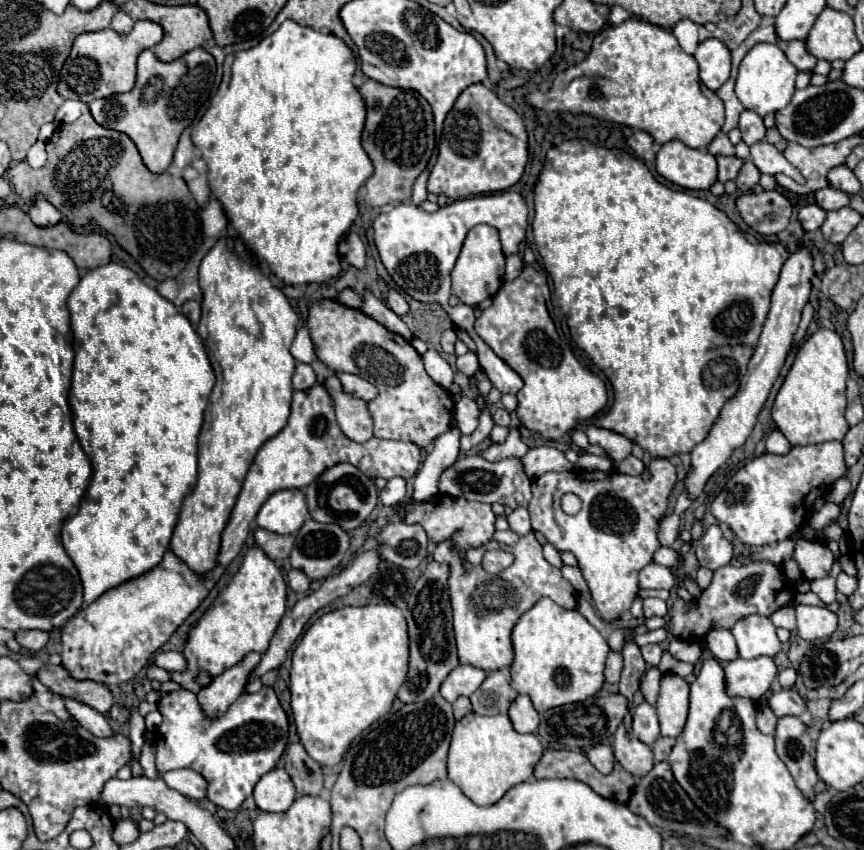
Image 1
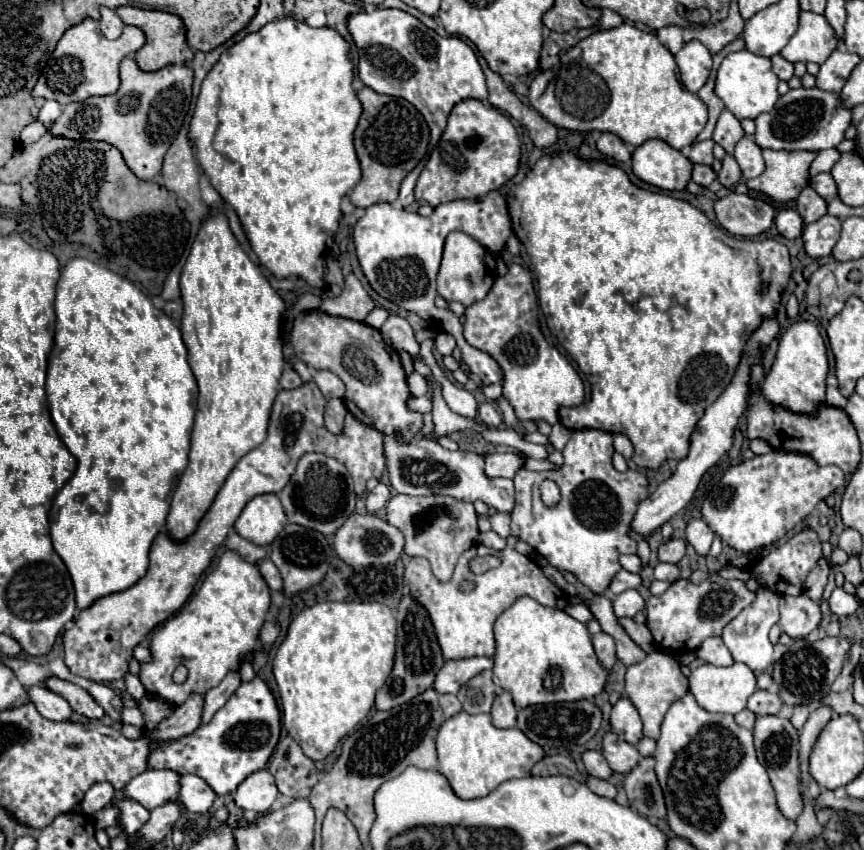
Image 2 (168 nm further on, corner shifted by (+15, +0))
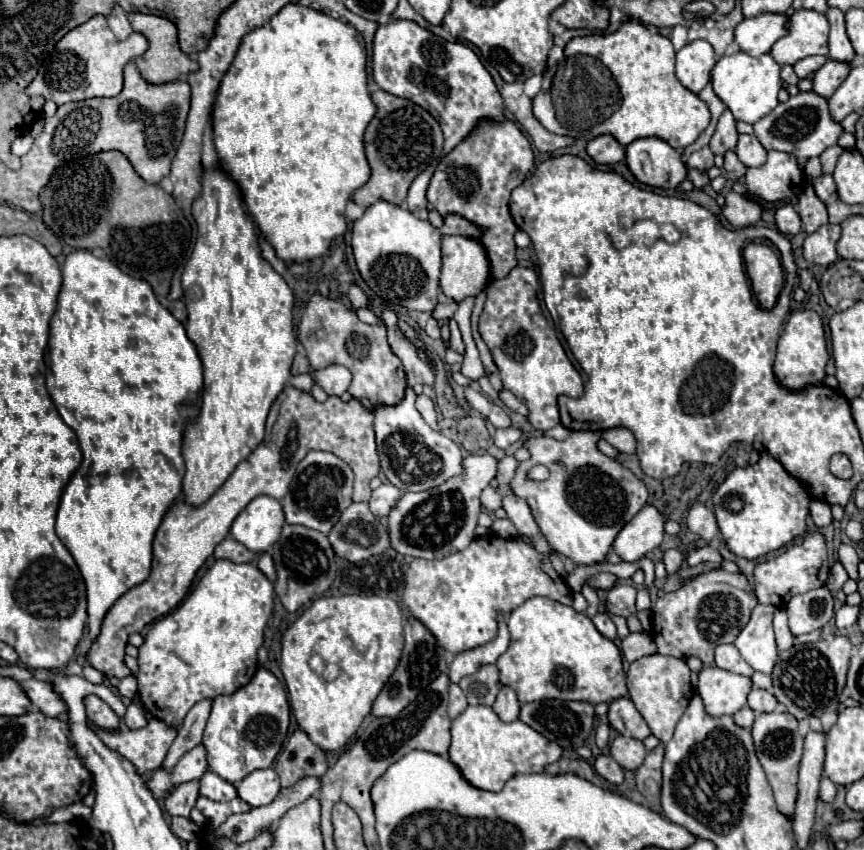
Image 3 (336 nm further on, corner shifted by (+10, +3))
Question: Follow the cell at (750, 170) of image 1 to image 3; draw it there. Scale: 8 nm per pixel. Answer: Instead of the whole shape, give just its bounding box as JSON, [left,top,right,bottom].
[723,150,747,182]

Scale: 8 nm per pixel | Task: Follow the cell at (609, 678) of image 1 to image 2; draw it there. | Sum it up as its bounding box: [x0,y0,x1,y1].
[592,631,616,671]

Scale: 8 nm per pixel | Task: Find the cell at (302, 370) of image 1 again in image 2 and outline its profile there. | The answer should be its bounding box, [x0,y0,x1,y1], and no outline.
[280,367,302,389]

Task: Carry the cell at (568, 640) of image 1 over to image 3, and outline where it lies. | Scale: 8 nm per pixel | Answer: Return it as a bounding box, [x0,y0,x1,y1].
[497,596,627,704]

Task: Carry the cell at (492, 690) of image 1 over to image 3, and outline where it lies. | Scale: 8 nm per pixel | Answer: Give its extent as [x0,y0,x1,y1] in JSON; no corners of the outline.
[459,664,501,706]

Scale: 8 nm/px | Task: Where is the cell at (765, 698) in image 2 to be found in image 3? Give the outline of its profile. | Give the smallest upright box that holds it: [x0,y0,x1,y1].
[747,688,779,714]

